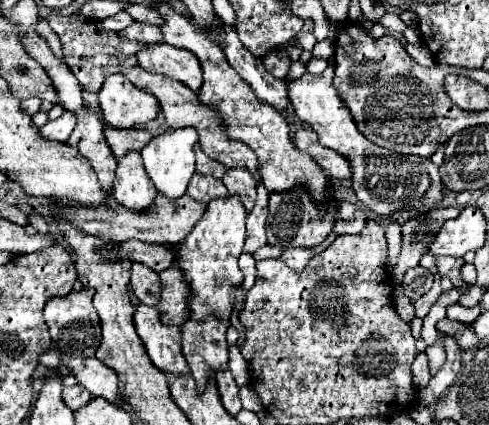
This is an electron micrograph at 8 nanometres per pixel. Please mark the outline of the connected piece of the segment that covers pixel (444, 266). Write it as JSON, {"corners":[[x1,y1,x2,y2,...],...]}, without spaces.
{"corners":[[439,256,437,258,437,268,439,268,439,274,441,276,447,276,451,278,453,286,461,286,463,280,459,276,459,268,463,266,463,258,449,258,449,256]]}

